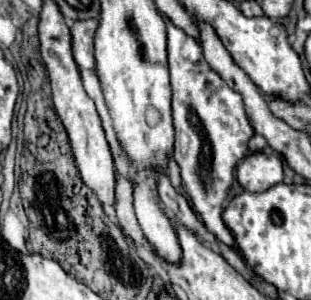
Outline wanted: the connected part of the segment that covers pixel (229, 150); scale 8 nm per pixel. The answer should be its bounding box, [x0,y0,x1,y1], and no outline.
[168,20,254,246]

